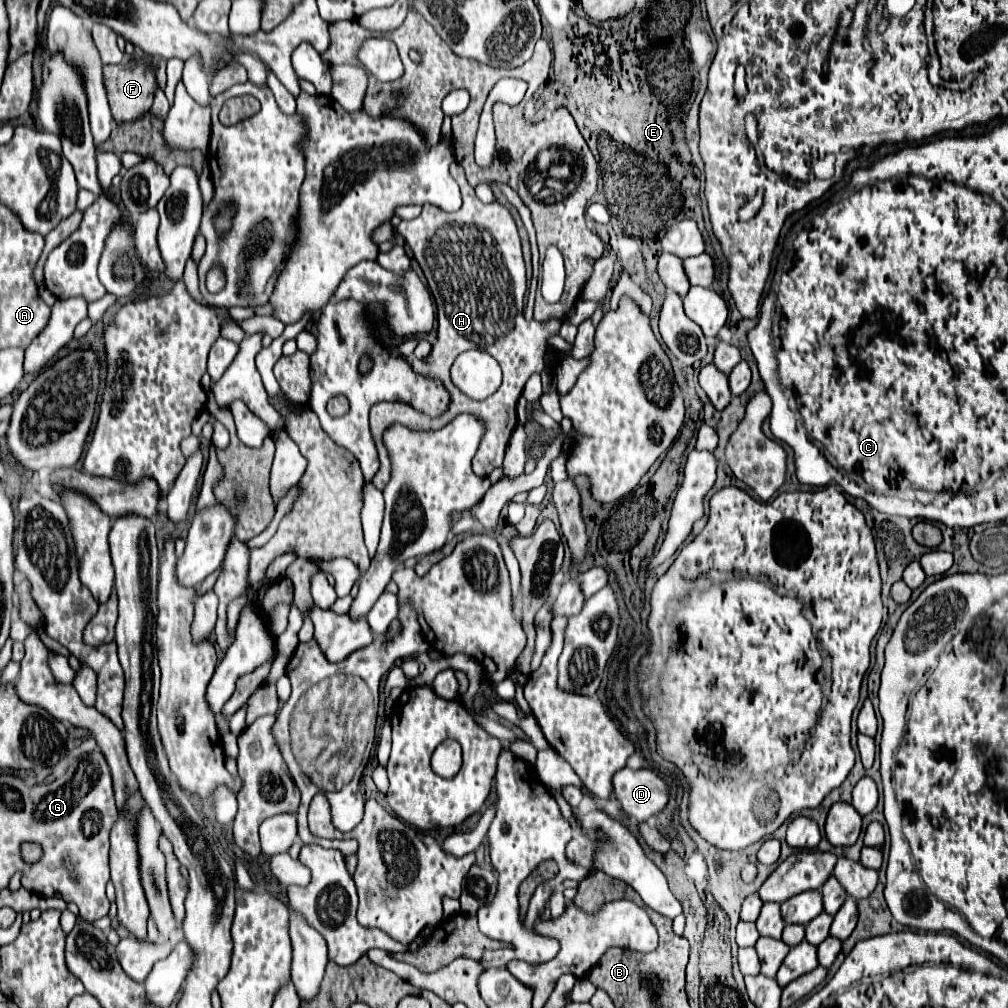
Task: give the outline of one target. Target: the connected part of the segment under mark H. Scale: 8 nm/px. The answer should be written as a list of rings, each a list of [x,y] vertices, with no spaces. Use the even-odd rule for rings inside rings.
[[[453,162],[449,170],[461,188],[463,206],[457,212],[443,212],[437,206],[423,204],[421,206],[423,210],[415,220],[401,222],[395,228],[395,234],[401,234],[411,246],[415,260],[425,272],[429,290],[437,304],[437,322],[439,322],[437,344],[433,346],[431,354],[425,360],[421,360],[421,364],[411,364],[411,368],[417,374],[437,378],[445,386],[445,390],[449,392],[449,408],[445,414],[437,418],[425,416],[413,410],[413,406],[409,404],[375,404],[371,408],[369,422],[373,430],[373,442],[381,462],[371,484],[379,490],[385,488],[391,476],[391,464],[389,464],[387,450],[381,442],[381,434],[389,424],[395,424],[395,422],[401,422],[405,426],[409,424],[411,428],[417,428],[419,424],[427,428],[441,428],[441,424],[445,422],[443,420],[445,416],[453,418],[461,412],[475,414],[485,424],[485,436],[473,458],[473,470],[477,476],[489,476],[493,468],[501,466],[509,436],[517,426],[515,406],[523,392],[523,386],[531,374],[541,372],[545,368],[543,358],[547,352],[547,340],[551,334],[555,334],[560,329],[562,324],[555,318],[546,323],[527,321],[523,318],[523,296],[528,289],[528,278],[517,226],[505,206],[501,206],[499,202],[483,204],[475,196],[475,190],[469,186],[461,164]],[[471,348],[489,352],[493,358],[497,358],[503,370],[503,382],[499,390],[481,402],[461,400],[461,392],[455,390],[450,377],[453,360],[461,352]]]

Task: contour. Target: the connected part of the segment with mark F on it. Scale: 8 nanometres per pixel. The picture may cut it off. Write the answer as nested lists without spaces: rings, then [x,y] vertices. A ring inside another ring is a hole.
[[[123,60],[115,66],[105,64],[103,66],[103,80],[105,80],[105,90],[107,90],[107,100],[109,100],[109,108],[113,114],[113,120],[117,124],[123,122],[135,122],[139,120],[153,104],[153,92],[157,88],[157,80],[153,76],[153,72],[137,60]]]

